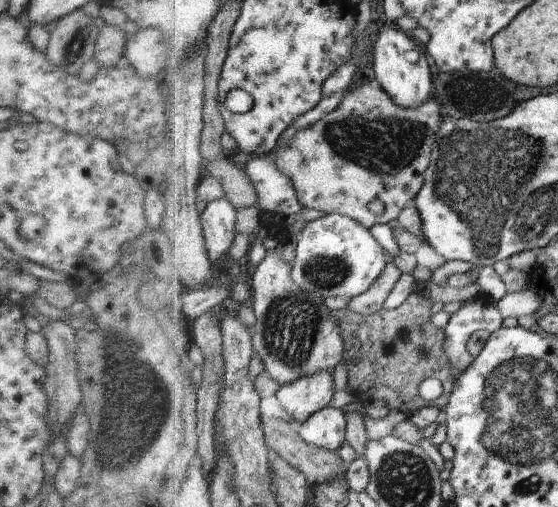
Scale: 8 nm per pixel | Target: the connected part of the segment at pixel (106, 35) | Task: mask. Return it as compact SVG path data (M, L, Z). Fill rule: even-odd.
M106 24L99 31L94 59L100 66L117 66L118 61L125 55L127 37L119 27Z

